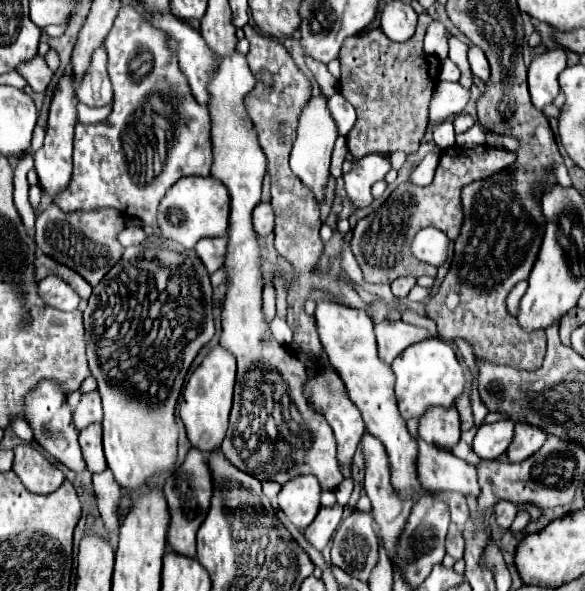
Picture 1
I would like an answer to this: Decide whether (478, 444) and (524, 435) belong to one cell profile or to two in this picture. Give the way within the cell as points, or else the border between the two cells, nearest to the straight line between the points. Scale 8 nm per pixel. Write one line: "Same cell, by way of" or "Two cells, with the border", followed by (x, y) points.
Two cells, with the border (504, 458), (508, 446), (510, 446), (510, 444), (512, 443), (514, 428), (516, 424)

